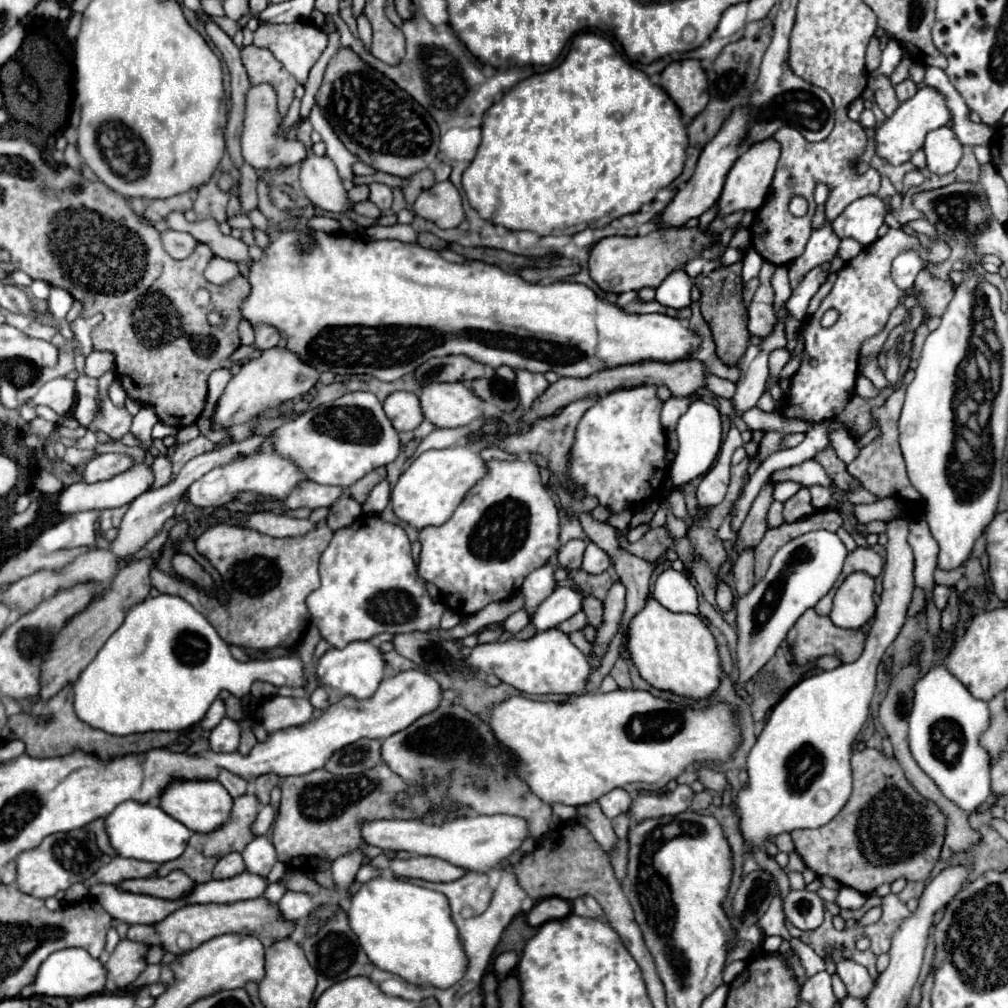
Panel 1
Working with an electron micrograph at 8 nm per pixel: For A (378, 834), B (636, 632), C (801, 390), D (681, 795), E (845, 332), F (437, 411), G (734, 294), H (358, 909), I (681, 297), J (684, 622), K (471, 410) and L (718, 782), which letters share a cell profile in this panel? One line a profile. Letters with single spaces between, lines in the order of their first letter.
A
B J
C E
D
F K
G
H
I
L

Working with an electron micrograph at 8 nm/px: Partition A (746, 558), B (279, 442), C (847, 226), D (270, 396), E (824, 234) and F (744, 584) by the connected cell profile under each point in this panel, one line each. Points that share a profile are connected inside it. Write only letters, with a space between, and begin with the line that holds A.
A F
B
C
D
E

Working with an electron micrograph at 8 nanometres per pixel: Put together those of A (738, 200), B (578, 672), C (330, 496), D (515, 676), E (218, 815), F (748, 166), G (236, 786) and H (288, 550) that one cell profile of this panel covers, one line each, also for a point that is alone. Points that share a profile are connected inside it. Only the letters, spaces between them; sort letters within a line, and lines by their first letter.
A F
B D
C
E
G
H

